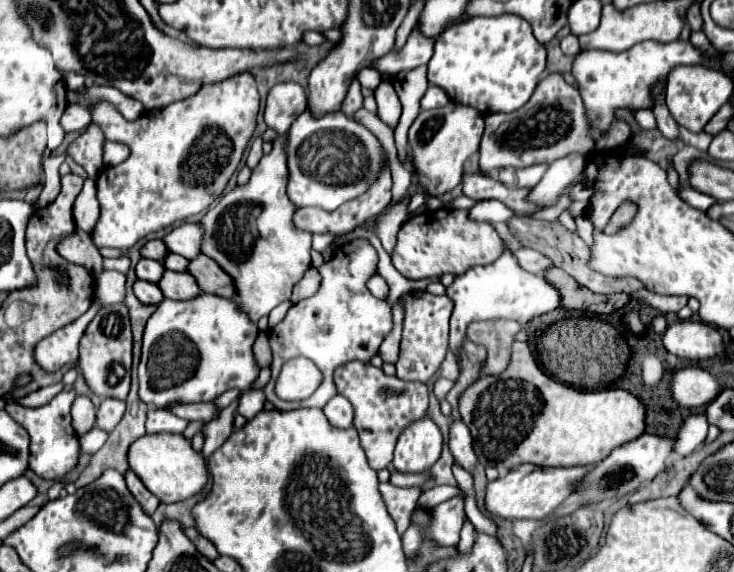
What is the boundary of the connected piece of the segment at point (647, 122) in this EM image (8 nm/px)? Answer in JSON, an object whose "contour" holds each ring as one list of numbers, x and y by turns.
{"contour":[[629,110,633,114,633,120,641,126,641,128,657,128,655,120,653,120,653,112,651,110]]}

